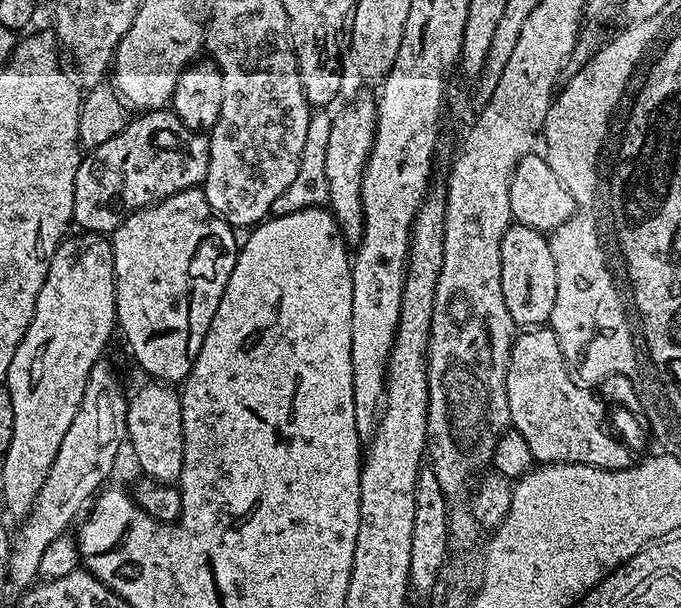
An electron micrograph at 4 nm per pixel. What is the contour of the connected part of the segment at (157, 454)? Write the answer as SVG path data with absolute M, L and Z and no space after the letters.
M147 382L140 392L131 393L128 402L127 443L140 463L143 475L155 478L162 484L179 481L184 461L184 431L182 430L182 406L180 392L167 382Z

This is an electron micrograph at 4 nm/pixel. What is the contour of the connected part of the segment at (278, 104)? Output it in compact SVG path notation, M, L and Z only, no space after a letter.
M288 52L288 64L280 64L280 68L276 68L276 60L268 60L268 72L260 60L256 84L244 72L240 72L244 84L232 84L232 72L221 72L222 114L208 134L210 166L202 187L211 209L233 228L261 223L271 213L274 199L298 174L312 105L302 90L300 67L292 64L295 57Z

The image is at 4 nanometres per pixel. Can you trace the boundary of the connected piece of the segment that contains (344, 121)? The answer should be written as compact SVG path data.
M368 94L348 102L348 105L332 116L330 143L326 150L326 178L330 182L328 204L345 241L359 241L363 235L364 211L362 210L362 178L376 133L377 101Z

